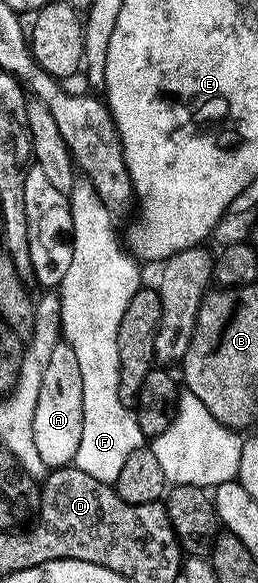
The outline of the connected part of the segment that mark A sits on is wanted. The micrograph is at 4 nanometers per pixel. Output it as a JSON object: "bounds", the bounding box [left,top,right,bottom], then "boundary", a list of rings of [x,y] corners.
{"bounds":[34,340,82,467],"boundary":[[[61,340],[50,351],[50,359],[42,371],[38,403],[34,409],[34,445],[42,455],[45,467],[71,466],[76,459],[78,443],[82,443],[82,371],[74,347]]]}

